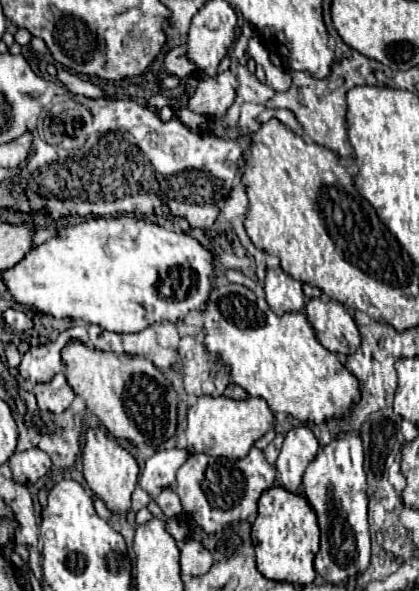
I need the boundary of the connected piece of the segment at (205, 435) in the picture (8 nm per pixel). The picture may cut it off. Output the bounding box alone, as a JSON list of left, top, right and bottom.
[187,396,275,458]

